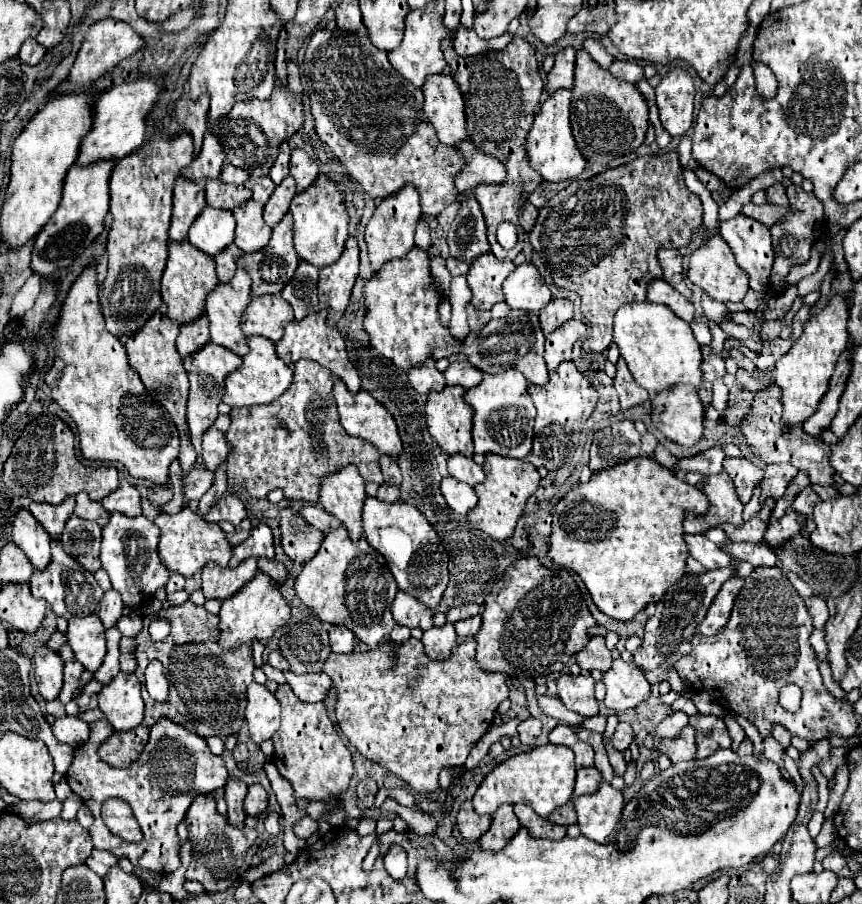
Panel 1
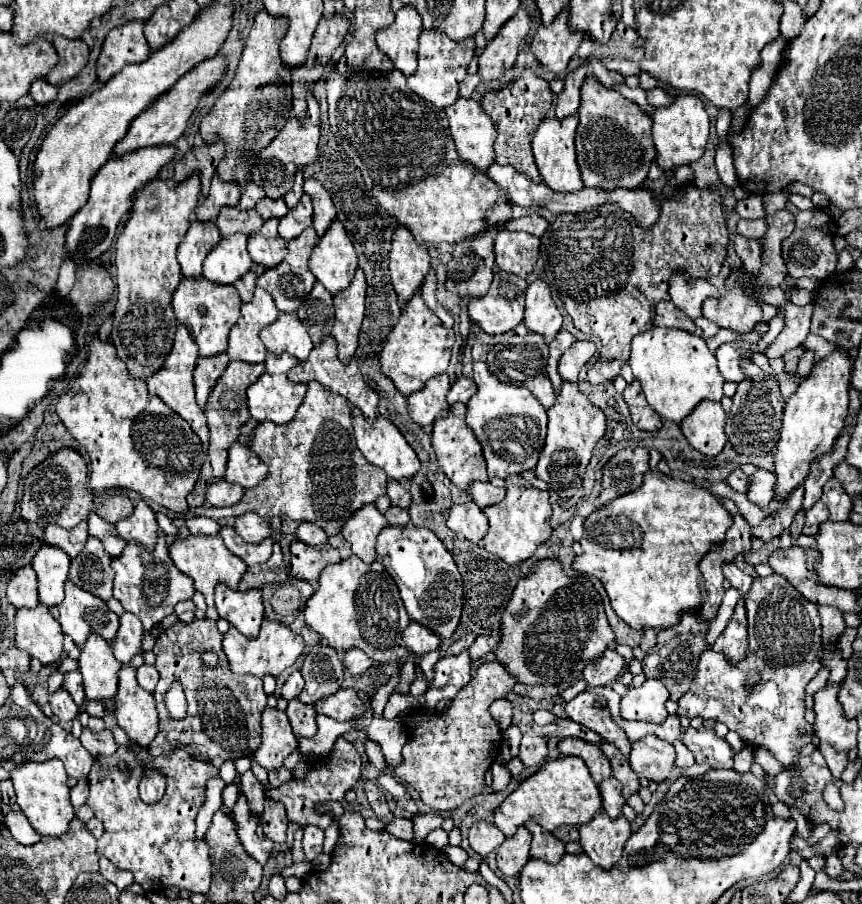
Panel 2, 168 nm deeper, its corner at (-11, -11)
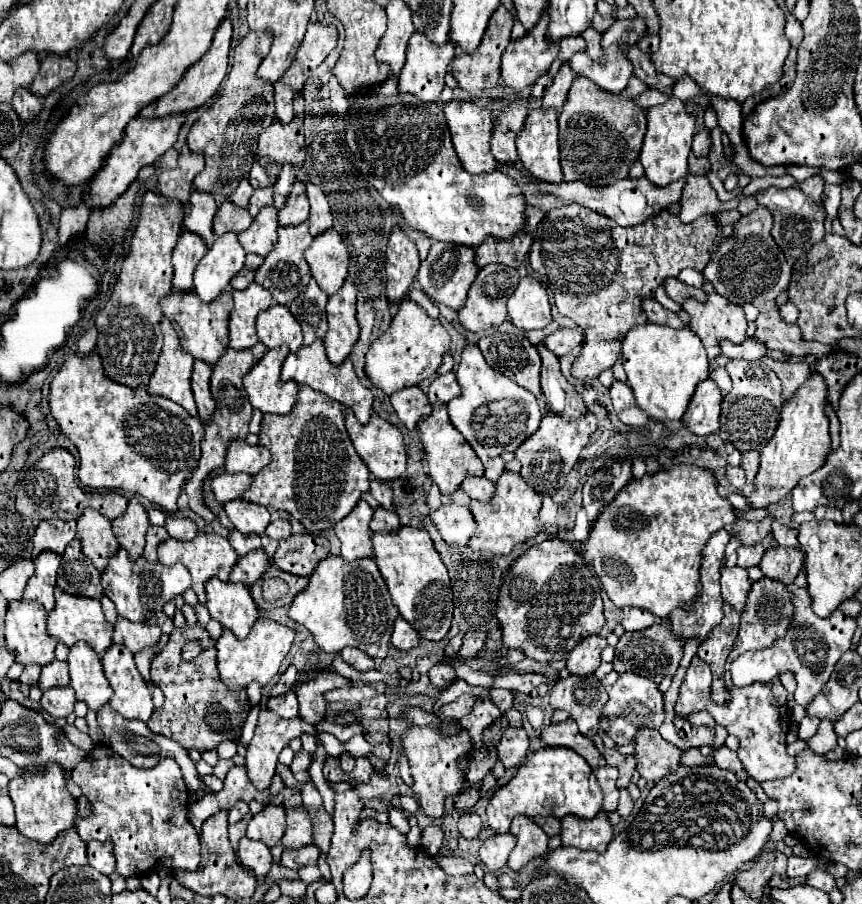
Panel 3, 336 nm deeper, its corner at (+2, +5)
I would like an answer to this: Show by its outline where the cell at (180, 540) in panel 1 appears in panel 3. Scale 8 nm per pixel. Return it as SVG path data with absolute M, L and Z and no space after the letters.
M199 532L193 540L189 542L179 542L179 540L173 540L169 538L167 542L163 542L159 546L159 562L165 564L165 566L171 566L175 562L181 562L193 576L193 590L197 594L198 601L201 604L206 603L205 582L213 576L217 576L219 580L227 580L229 574L231 574L231 568L237 564L237 552L233 552L231 544L227 538L215 534L215 532Z

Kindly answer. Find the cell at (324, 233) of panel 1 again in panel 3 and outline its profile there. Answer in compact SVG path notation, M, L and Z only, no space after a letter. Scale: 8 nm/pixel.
M327 230L313 238L313 244L305 250L305 260L325 294L333 296L333 292L339 292L341 284L347 280L349 254L335 230Z

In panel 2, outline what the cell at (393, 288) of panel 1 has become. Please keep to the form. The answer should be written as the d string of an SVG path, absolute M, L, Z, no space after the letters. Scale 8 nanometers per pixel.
M418 288L418 292L412 296L412 300L406 302L406 306L402 308L400 320L394 326L394 330L390 332L388 342L380 354L382 372L386 376L390 376L390 380L402 394L408 396L408 394L420 390L422 384L426 384L426 380L448 370L454 342L456 342L454 330L448 330L440 322L440 318L424 304L422 290Z

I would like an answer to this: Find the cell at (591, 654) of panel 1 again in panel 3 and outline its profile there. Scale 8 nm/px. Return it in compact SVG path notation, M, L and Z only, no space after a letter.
M589 636L581 640L581 644L577 644L577 648L573 648L573 652L567 658L567 670L571 674L581 674L581 676L593 674L601 664L599 654L605 646L607 640L601 636Z

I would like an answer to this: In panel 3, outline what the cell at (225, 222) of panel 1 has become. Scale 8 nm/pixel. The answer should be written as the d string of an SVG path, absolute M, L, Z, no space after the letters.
M235 234L219 236L213 248L205 254L195 270L195 292L205 302L211 304L221 296L223 290L231 288L233 276L245 266L245 250Z

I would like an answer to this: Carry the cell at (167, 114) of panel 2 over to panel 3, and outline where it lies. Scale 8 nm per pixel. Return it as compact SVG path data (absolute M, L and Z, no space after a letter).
M227 16L213 38L211 48L207 50L207 54L203 56L201 62L197 62L195 66L191 66L185 76L181 78L181 82L165 96L161 96L157 102L149 104L147 108L143 108L143 112L139 114L141 118L163 118L163 116L171 116L171 114L181 114L181 112L191 112L199 106L203 106L221 86L221 80L225 78L227 72L227 56L229 56L229 44L231 44L231 34L233 34L233 26L231 26L231 18Z

